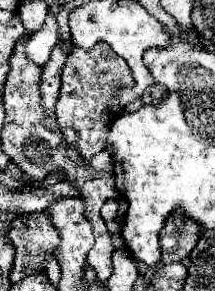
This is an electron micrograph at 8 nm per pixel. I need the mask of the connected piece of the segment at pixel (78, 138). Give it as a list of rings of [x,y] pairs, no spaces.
[[[97,43],[93,49],[75,47],[69,53],[69,59],[61,73],[61,91],[55,105],[55,115],[65,141],[79,149],[85,161],[103,151],[111,121],[117,117],[117,113],[121,113],[121,109],[117,109],[119,103],[115,101],[115,91],[133,85],[135,83],[129,65],[107,43]]]

